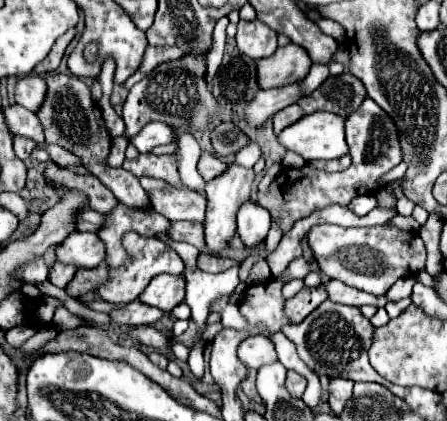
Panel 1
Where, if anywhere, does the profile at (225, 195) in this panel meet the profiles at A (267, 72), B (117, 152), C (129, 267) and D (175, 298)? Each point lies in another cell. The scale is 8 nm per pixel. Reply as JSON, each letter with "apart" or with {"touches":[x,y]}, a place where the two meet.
{"A":"apart","B":"apart","C":"apart","D":"apart"}

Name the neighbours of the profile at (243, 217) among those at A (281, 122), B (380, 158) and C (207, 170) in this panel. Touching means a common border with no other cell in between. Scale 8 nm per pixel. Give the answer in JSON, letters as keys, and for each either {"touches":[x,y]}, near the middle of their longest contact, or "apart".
{"A":"apart","B":{"touches":[264,208]},"C":"apart"}

